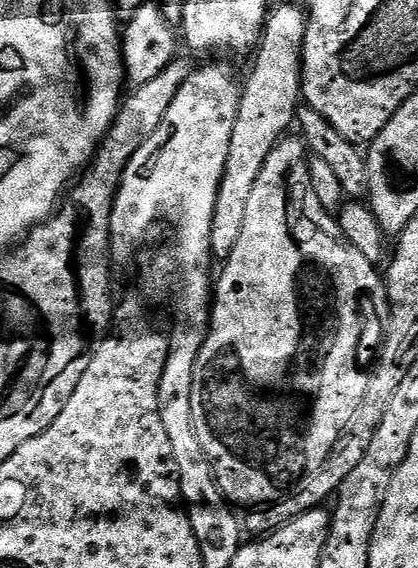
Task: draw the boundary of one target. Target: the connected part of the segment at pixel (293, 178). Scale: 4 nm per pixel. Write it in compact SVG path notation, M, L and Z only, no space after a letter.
M290 134L279 139L276 148L272 148L268 154L268 160L264 160L264 168L260 168L256 184L252 184L252 196L244 212L244 229L240 231L240 240L236 240L236 248L232 248L229 258L225 259L223 266L226 267L219 278L217 275L212 290L210 328L200 348L192 380L192 424L196 428L196 436L200 436L200 448L204 448L208 456L223 495L231 503L239 502L245 508L269 506L271 502L278 502L287 494L293 494L306 479L321 470L334 453L335 446L342 441L348 420L352 420L356 408L360 408L360 400L364 400L364 388L368 388L367 371L362 371L358 363L358 345L362 342L362 314L358 311L358 301L365 290L381 291L384 286L379 267L370 262L364 252L359 252L346 242L337 217L320 204L312 188L306 143L301 137L292 136Z

